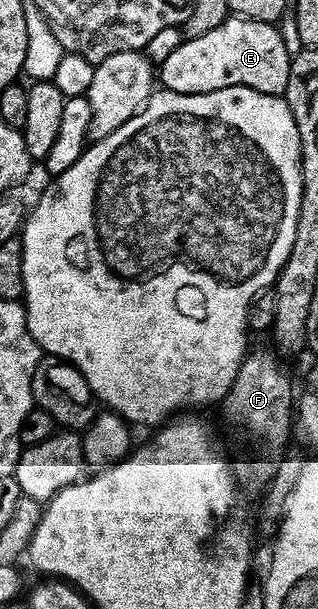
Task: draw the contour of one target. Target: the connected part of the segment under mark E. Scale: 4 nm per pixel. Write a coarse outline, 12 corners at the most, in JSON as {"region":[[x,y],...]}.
{"region":[[231,17],[183,38],[160,83],[185,95],[282,95],[291,58],[275,24]]}

